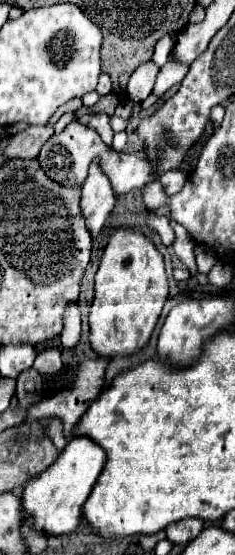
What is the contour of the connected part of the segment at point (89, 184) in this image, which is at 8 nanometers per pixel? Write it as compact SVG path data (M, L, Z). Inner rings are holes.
M90 169L88 179L82 185L82 199L80 199L80 209L82 217L86 221L86 227L96 239L114 207L114 193L110 187L110 181L100 173L100 169Z

